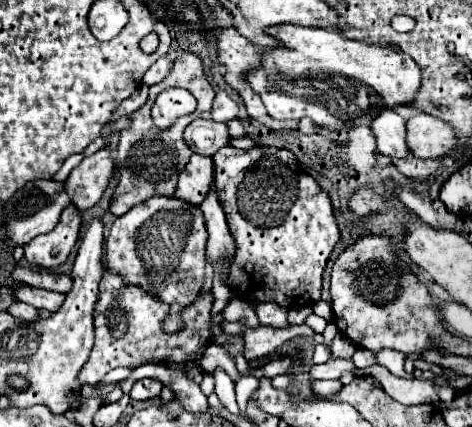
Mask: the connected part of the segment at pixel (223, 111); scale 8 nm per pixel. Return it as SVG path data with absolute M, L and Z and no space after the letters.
M217 91L215 101L213 101L213 109L211 109L211 119L225 123L229 119L235 119L237 111L239 111L237 103L225 91Z

